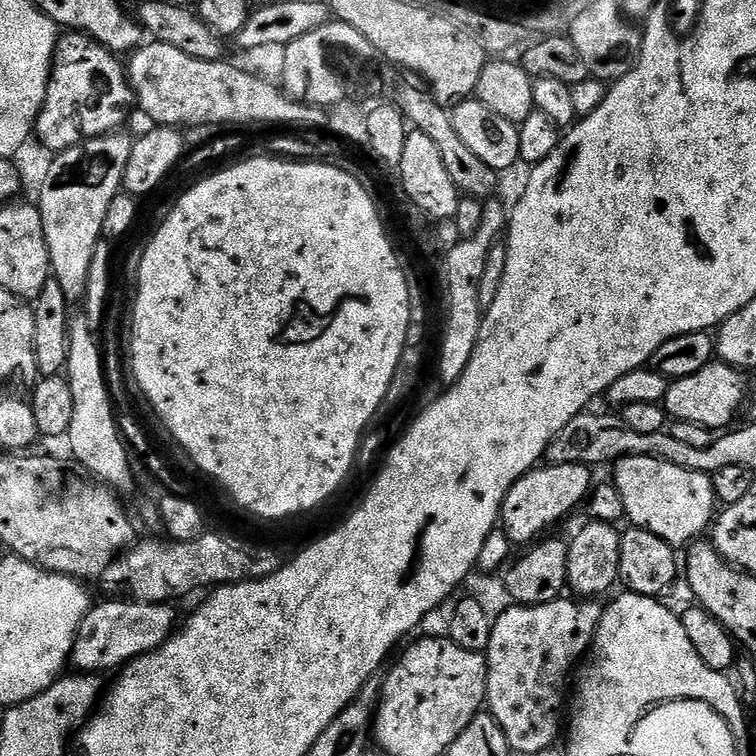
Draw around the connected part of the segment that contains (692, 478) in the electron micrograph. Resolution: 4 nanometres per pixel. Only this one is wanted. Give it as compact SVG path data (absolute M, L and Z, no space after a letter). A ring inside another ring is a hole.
M624 456L615 461L616 477L614 483L622 498L622 506L627 523L634 528L650 530L650 534L658 534L671 548L680 550L685 546L699 541L700 536L709 531L714 517L718 512L714 486L709 473L682 470L682 466L670 466L670 462L658 462L658 458L645 456Z

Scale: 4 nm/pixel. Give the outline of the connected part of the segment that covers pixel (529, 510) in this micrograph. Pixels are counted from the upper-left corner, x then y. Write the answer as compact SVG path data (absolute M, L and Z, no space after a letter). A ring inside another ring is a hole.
M549 464L537 466L531 472L527 472L522 478L514 482L514 486L506 494L504 504L500 507L499 523L502 530L512 539L513 545L523 546L531 545L539 541L545 535L547 528L552 528L559 522L563 516L568 516L576 507L583 505L587 501L593 487L592 480L593 469L586 464Z

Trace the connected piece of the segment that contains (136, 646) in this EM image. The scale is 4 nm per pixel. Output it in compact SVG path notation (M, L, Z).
M131 598L124 600L108 600L105 604L93 603L89 608L86 618L76 635L76 641L72 647L70 664L77 673L80 674L105 674L113 668L119 670L128 663L129 660L137 660L142 654L154 651L155 648L162 647L167 642L177 627L176 612L171 603L166 604L142 604Z

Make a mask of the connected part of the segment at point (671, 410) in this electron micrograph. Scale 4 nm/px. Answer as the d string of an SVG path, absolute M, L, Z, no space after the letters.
M710 363L702 370L698 370L698 374L690 374L690 378L671 381L668 393L663 398L662 407L672 420L694 422L698 426L713 430L727 429L733 423L731 420L742 412L746 404L744 376L745 373L741 369L732 368L729 364Z

